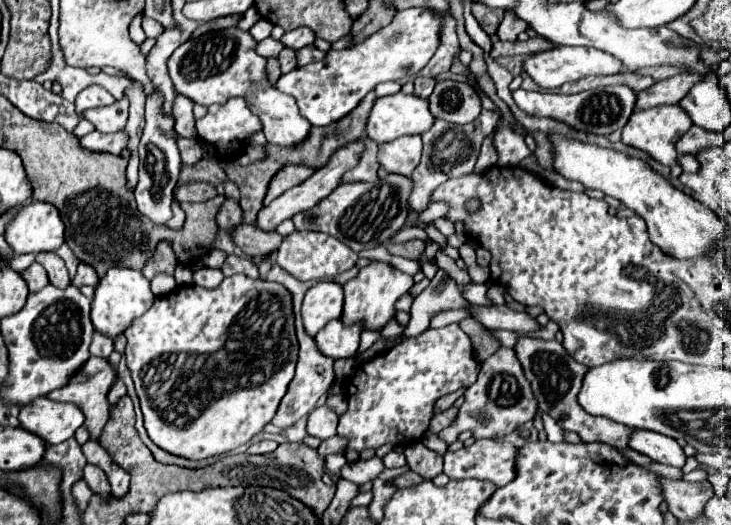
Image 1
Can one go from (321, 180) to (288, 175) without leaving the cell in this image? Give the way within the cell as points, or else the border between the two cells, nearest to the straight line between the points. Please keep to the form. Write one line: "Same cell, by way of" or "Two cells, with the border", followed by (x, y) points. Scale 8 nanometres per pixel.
Two cells, with the border (263, 206), (270, 205), (280, 195), (301, 185), (317, 170)

